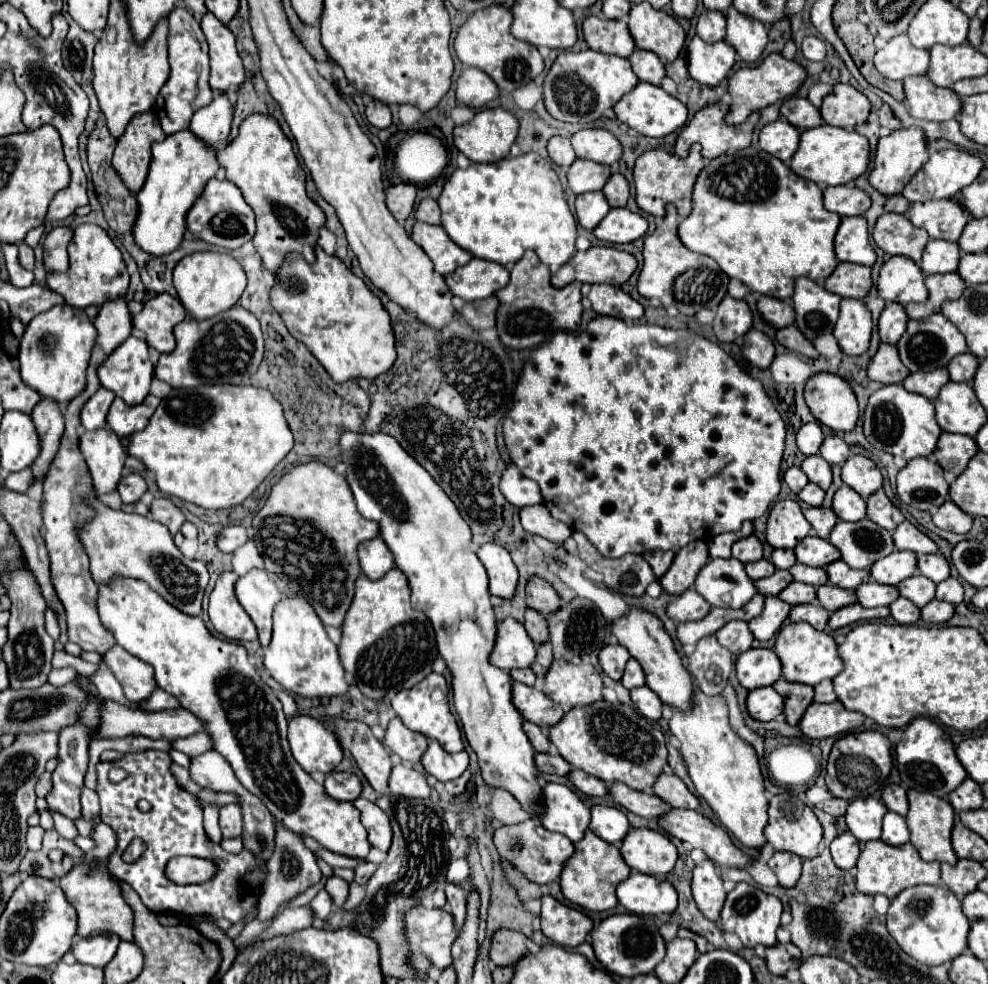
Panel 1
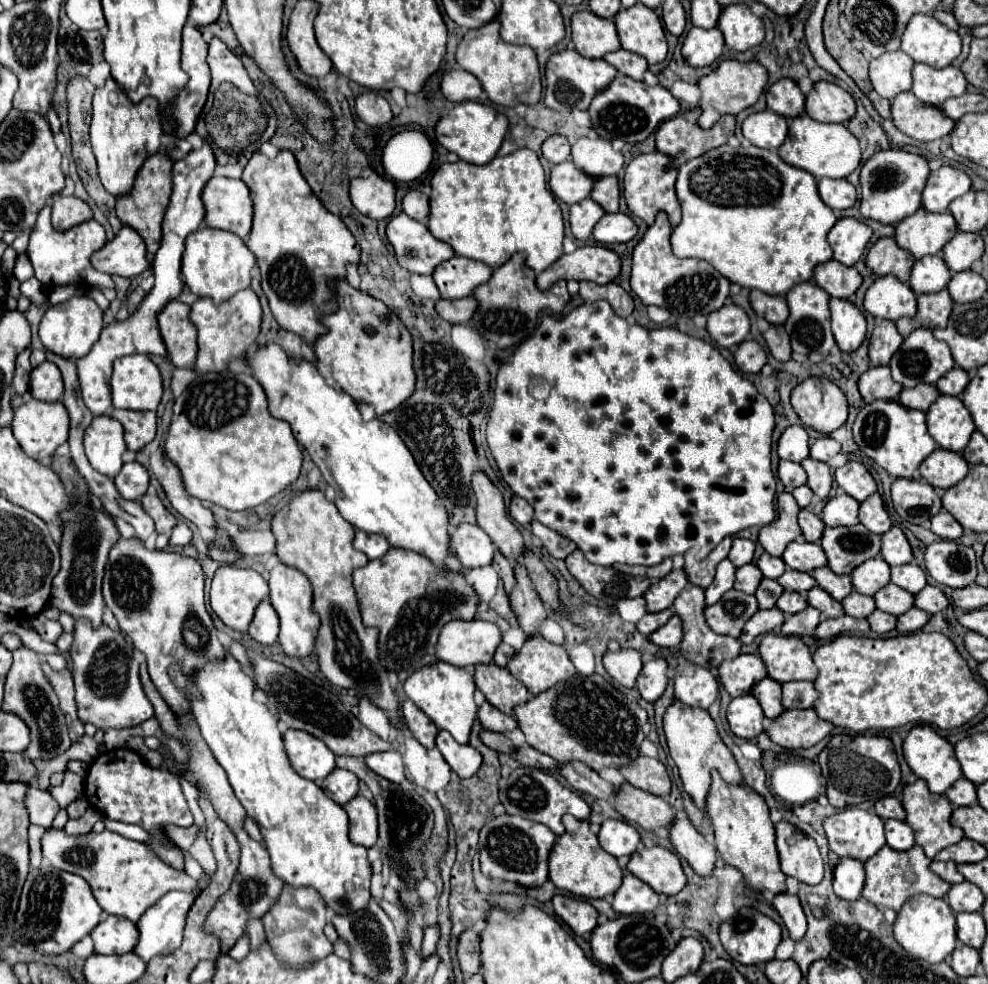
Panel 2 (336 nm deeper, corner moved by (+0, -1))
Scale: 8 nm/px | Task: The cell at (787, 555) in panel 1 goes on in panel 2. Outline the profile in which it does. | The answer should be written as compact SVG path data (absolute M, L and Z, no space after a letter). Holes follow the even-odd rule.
M767 552L757 560L757 566L759 566L759 570L763 572L765 578L773 578L773 580L779 578L785 572L785 562L781 558L767 554Z

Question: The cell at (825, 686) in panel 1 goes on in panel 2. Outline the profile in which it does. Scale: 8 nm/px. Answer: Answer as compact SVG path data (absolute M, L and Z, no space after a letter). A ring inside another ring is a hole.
M787 682L783 684L783 708L811 708L817 700L813 682Z

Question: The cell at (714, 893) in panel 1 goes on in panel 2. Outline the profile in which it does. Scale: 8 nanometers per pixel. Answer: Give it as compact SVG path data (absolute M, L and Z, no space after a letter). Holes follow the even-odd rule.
M675 816L669 826L669 840L679 856L683 856L691 868L701 874L709 876L713 872L713 862L717 856L715 844L709 844L691 824L687 816Z

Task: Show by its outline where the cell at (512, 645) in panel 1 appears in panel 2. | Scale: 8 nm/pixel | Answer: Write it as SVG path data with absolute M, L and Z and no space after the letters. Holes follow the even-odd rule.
M453 620L439 634L435 656L453 666L475 666L493 660L495 648L501 642L501 632L493 622L483 620Z

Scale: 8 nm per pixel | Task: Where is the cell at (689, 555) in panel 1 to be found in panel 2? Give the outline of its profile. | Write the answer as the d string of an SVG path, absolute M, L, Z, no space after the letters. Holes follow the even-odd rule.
M673 570L667 578L651 584L651 588L643 596L647 602L647 612L661 612L669 608L685 586L687 586L687 576L683 570Z

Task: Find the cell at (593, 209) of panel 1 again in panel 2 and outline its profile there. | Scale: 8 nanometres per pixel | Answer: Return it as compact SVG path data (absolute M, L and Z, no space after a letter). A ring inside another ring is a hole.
M585 198L581 202L575 202L569 208L569 224L571 224L571 232L577 240L587 240L593 232L593 226L601 220L603 216L603 208L593 202L591 198Z

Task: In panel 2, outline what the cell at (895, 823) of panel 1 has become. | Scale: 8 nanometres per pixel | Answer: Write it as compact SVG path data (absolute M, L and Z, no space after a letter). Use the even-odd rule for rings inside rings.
M887 820L885 822L885 836L887 836L887 846L893 850L909 850L915 844L913 832L907 826L907 822Z

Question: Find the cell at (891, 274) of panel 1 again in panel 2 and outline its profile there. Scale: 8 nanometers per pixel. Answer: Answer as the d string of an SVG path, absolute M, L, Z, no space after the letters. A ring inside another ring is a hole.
M895 276L877 278L871 288L865 292L865 310L873 318L887 318L897 322L899 318L915 316L917 298L911 292L909 284L895 280Z

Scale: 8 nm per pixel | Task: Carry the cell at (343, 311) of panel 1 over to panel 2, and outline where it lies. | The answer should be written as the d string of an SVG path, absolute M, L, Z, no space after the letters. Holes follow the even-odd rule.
M347 280L337 282L335 294L339 296L339 310L323 316L329 332L315 342L317 360L331 368L333 380L357 404L371 404L377 416L391 412L415 392L411 334L383 302L351 288Z

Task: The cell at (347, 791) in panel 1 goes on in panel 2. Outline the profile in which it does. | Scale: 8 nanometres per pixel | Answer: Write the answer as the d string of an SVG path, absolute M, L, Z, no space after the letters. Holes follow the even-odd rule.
M335 768L331 772L331 776L327 776L323 780L321 788L331 796L331 800L335 800L337 804L345 804L345 802L349 802L357 794L359 780L353 776L353 772Z

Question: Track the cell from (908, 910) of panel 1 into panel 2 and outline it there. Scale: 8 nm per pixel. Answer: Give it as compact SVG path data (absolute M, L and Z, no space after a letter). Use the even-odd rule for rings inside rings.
M917 894L905 902L897 920L893 924L895 940L915 958L923 958L927 962L943 962L955 948L955 914L943 898L933 898L927 894Z

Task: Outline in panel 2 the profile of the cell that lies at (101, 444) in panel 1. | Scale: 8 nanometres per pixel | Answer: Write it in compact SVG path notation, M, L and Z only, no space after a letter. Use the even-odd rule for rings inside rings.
M95 416L85 430L85 454L91 466L109 478L115 478L123 466L125 450L123 426L113 416Z

